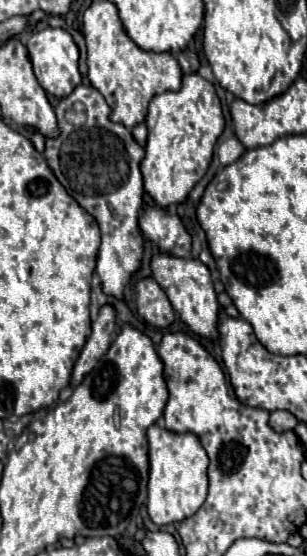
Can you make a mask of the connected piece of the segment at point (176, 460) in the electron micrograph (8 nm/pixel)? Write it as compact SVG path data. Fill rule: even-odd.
M158 423L148 429L150 443L150 483L148 515L156 525L168 525L192 517L206 499L208 455L194 433L176 433Z

